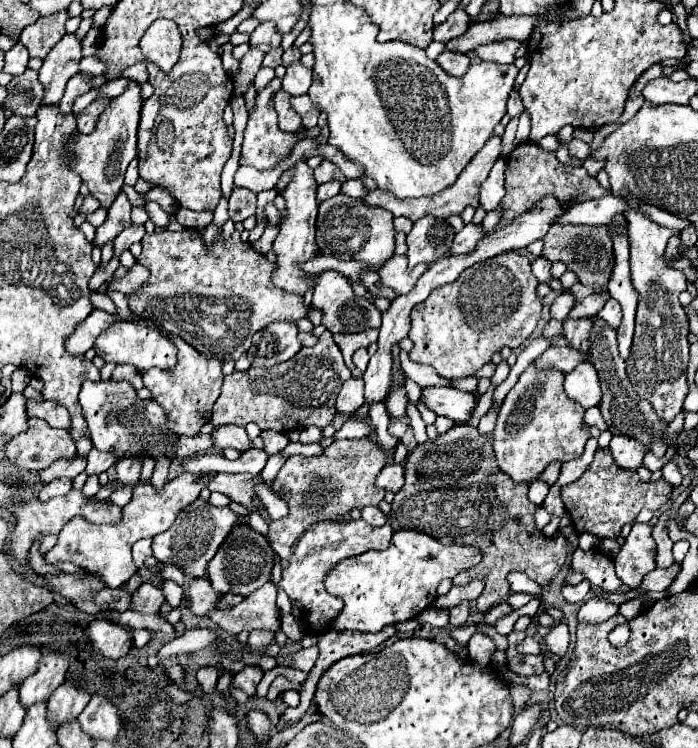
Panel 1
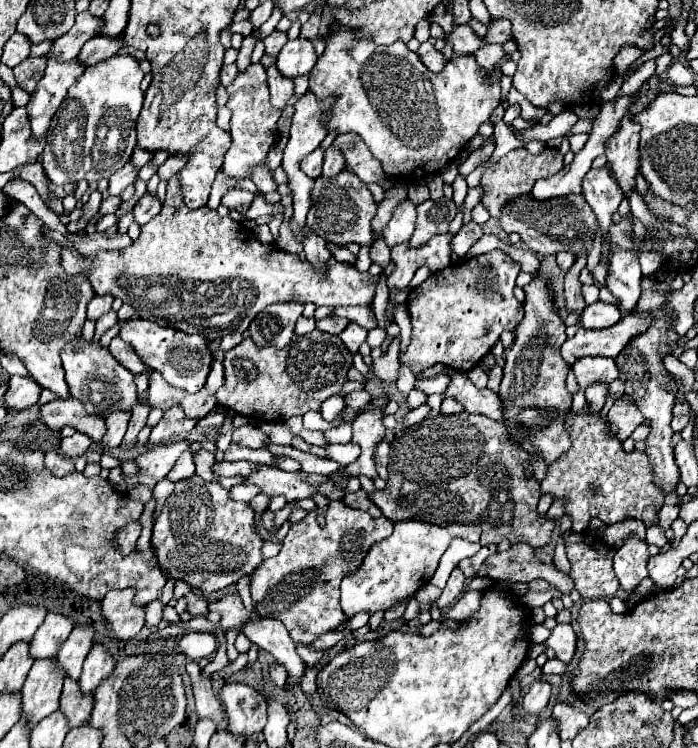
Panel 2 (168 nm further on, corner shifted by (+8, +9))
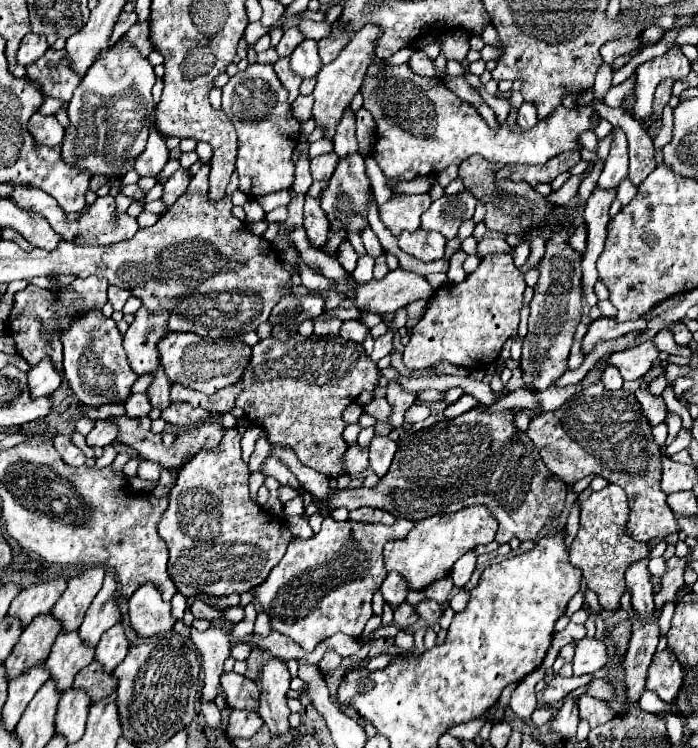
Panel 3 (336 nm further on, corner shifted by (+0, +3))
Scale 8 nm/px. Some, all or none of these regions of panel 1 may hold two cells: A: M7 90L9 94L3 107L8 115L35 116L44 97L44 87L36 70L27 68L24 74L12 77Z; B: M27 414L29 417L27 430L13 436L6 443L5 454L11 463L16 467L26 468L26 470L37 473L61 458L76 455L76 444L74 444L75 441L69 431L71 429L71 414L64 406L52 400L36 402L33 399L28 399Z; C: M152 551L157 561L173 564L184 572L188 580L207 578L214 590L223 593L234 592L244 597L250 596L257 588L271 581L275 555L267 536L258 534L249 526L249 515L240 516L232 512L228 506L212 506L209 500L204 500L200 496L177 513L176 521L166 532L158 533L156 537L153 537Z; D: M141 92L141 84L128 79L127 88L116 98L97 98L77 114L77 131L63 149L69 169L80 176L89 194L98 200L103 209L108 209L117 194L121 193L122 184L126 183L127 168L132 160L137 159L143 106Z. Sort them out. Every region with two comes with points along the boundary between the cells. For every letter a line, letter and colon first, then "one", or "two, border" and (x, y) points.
A: one
B: two, border (29, 417), (37, 417), (54, 427), (68, 430)
C: two, border (248, 525), (239, 524), (227, 535), (208, 563), (207, 577)
D: two, border (111, 99), (98, 114), (95, 126), (89, 133), (76, 131)

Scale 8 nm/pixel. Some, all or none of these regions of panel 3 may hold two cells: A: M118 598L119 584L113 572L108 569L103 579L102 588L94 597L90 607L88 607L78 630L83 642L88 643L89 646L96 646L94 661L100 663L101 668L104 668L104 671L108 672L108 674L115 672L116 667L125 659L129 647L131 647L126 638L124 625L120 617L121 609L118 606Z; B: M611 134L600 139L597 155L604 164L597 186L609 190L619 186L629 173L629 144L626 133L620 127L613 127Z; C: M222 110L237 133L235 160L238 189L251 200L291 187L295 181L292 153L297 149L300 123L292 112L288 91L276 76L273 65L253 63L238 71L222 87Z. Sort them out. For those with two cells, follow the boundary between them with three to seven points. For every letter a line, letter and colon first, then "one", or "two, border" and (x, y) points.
A: two, border (120, 619), (101, 635), (96, 646)
B: two, border (611, 131), (611, 145), (604, 164)
C: one

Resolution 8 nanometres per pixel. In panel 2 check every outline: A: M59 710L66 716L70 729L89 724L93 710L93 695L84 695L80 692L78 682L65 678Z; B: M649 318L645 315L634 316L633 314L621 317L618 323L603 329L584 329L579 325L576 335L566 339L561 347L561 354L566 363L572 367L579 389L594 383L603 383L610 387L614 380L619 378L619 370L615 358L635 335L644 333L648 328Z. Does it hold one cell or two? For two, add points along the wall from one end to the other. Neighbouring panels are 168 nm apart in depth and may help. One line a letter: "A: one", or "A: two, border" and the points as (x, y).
A: one
B: two, border (614, 358), (584, 355), (571, 366)

